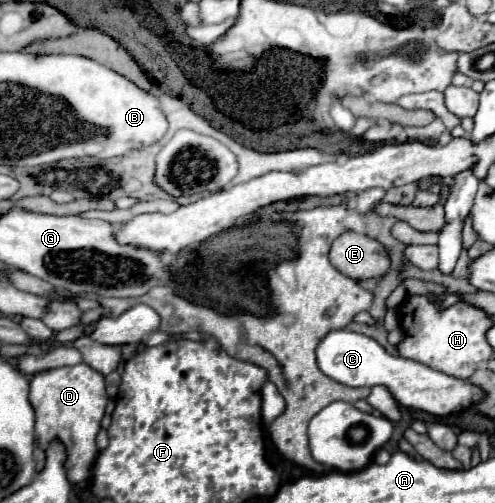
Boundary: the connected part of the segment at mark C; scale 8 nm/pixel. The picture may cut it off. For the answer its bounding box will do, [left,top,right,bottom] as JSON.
[316,330,476,416]

